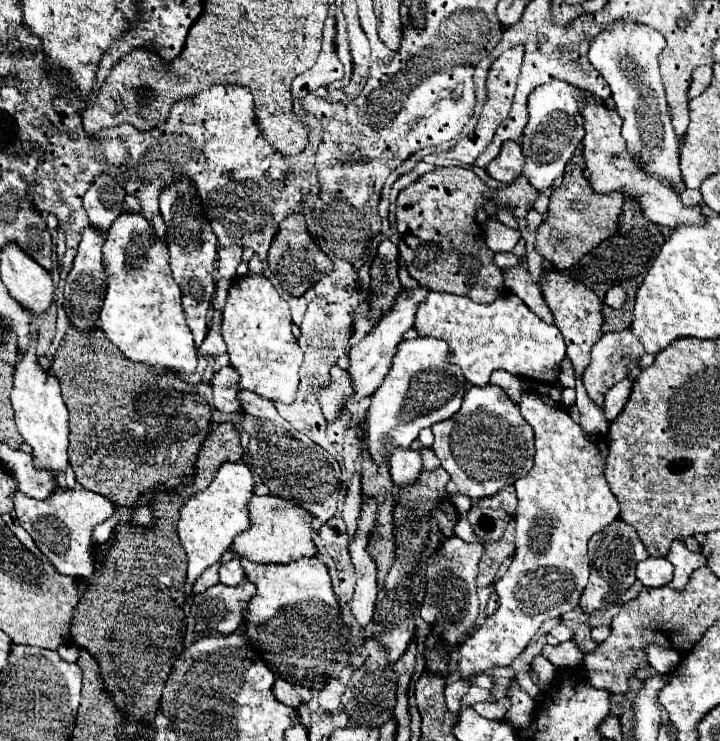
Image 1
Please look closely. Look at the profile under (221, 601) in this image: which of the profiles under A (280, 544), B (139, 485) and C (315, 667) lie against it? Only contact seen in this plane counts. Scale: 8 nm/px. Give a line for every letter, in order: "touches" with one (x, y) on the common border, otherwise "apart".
A: apart
B: apart
C: touches (249, 602)

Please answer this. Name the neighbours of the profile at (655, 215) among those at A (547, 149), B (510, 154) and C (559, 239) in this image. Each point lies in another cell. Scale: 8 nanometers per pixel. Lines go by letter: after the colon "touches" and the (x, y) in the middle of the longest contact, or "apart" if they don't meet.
A: touches (582, 117)
B: apart
C: touches (598, 191)

